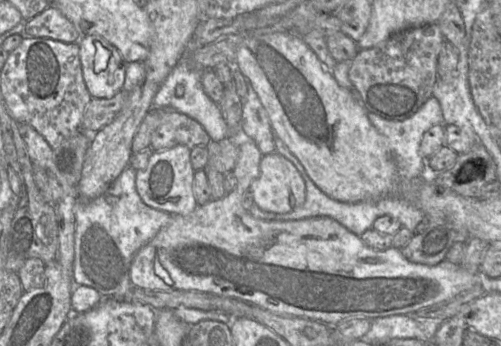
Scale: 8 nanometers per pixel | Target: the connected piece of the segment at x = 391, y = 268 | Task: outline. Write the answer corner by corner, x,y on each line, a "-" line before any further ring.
243,138
233,169
237,178
236,188
221,199
198,205
188,215
174,215
168,225
141,247
130,267
130,280
134,287
160,291
200,291
232,297
281,316
304,318
334,326
348,319
373,320
414,314
423,308
448,301
481,283
480,272
470,273
461,265
447,260
429,266
409,261
398,248
375,250
367,246
360,236
329,217
316,216
289,221
254,218
243,207
242,198
260,174
262,156
253,140

